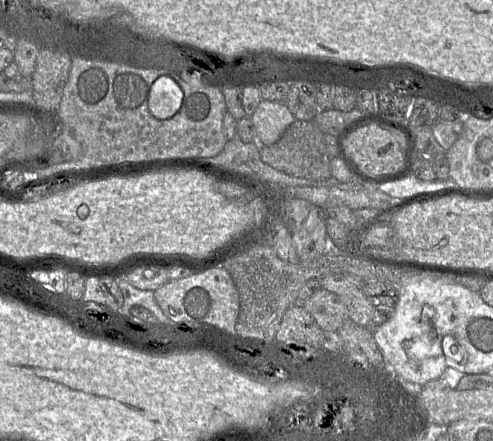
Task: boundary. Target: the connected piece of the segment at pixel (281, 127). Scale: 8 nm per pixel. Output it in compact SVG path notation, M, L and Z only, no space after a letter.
M262 99L251 116L261 146L276 143L295 121L295 117L283 102Z

